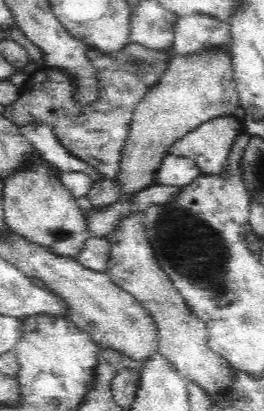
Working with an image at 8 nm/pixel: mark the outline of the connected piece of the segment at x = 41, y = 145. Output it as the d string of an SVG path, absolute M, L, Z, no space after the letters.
M24 126L20 128L22 133L29 138L38 151L42 152L42 155L48 159L48 161L58 165L58 168L63 172L87 172L92 177L94 182L98 182L104 178L103 174L100 174L97 170L90 168L85 162L74 156L70 156L54 139L53 134L49 128L31 128L31 126Z

